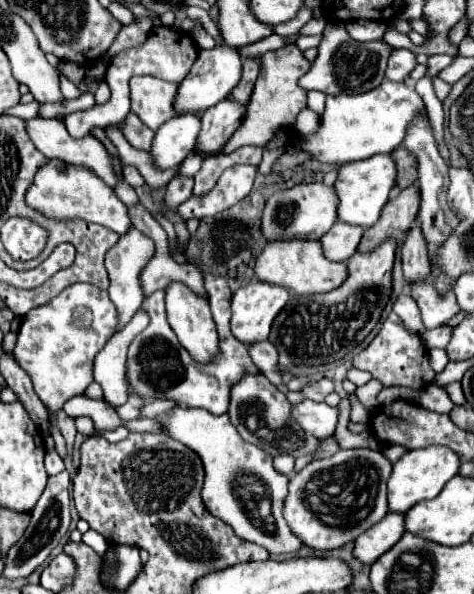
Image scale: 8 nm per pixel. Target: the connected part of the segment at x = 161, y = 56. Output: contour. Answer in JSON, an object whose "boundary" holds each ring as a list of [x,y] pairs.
{"boundary":[[[157,26],[153,28],[145,42],[133,48],[127,48],[123,52],[119,52],[117,56],[113,56],[113,66],[111,70],[107,70],[105,74],[105,82],[111,88],[111,100],[103,106],[95,106],[83,112],[73,112],[65,118],[65,128],[71,134],[71,138],[83,138],[89,134],[91,128],[95,126],[109,126],[109,124],[117,124],[121,122],[121,118],[125,118],[129,114],[129,78],[131,76],[145,76],[151,74],[155,78],[167,80],[167,82],[175,82],[181,84],[183,78],[187,76],[187,72],[191,70],[193,62],[197,60],[197,44],[191,36],[191,32],[183,32],[175,26]]]}

